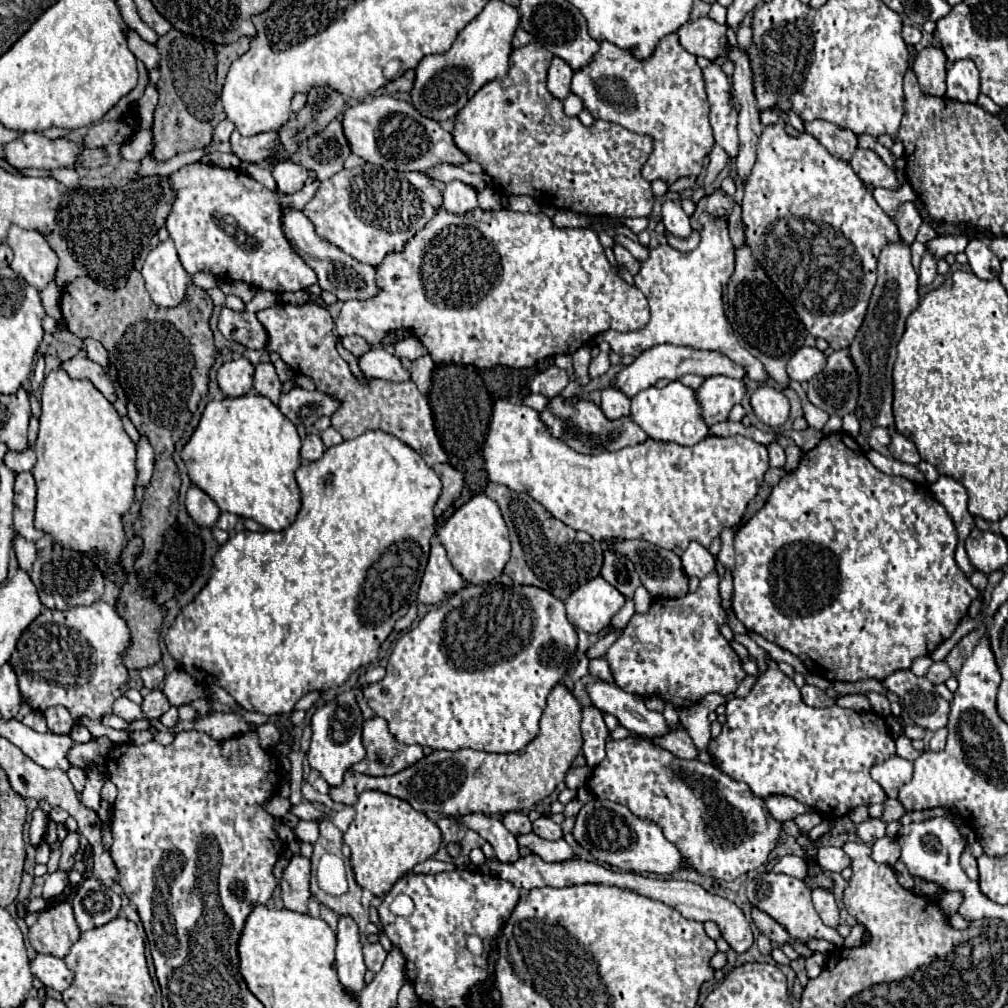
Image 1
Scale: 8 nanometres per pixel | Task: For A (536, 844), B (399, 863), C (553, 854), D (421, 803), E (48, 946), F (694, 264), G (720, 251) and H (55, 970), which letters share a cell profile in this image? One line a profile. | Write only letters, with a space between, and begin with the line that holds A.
A C
B
D
E
F G
H

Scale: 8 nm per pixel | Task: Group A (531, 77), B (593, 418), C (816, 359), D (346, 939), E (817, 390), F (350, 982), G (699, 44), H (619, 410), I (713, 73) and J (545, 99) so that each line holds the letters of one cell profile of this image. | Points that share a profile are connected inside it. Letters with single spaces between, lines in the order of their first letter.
A J
B
C
D F
E
G
H
I

